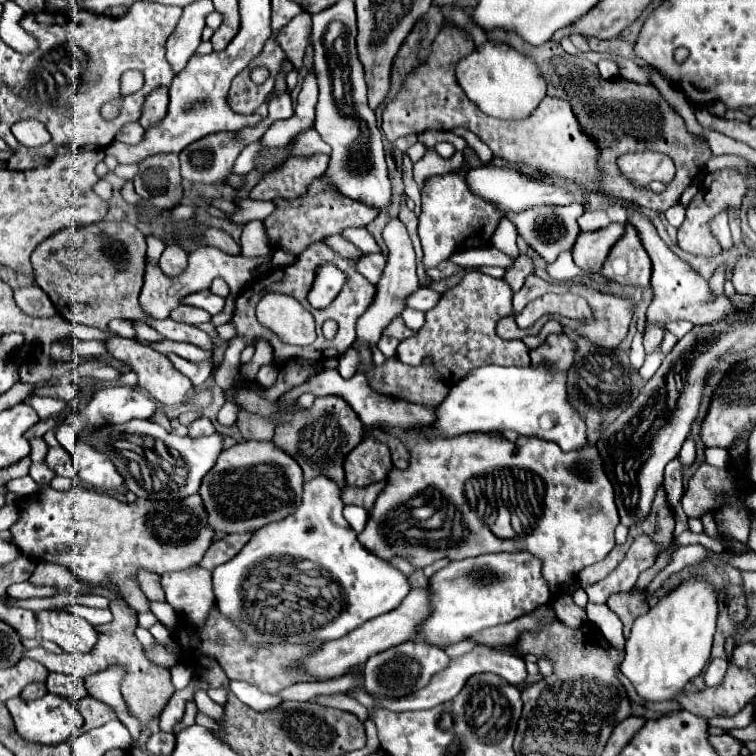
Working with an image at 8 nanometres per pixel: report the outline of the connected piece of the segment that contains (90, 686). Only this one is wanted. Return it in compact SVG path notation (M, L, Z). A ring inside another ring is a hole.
M111 666L103 672L89 674L85 678L85 688L87 688L89 696L93 696L93 698L97 698L97 700L115 708L118 719L128 728L133 744L135 744L140 736L140 722L129 714L127 705L121 695L120 688L123 676L125 676L125 668Z

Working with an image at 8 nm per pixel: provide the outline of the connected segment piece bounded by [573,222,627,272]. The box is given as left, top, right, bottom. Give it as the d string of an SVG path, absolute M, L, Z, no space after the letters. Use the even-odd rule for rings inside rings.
M613 222L607 228L593 230L593 232L581 232L577 238L577 244L573 246L573 258L575 264L589 272L599 272L603 268L605 258L609 256L611 248L619 238L623 238L627 224Z

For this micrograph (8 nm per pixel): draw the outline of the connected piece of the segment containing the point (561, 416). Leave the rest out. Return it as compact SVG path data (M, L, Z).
M547 364L541 366L521 366L521 368L501 368L501 366L481 366L473 370L465 380L451 386L445 400L437 406L437 420L427 430L427 434L443 434L443 436L459 436L465 432L501 432L503 428L511 428L521 436L535 436L543 440L557 442L563 450L581 448L585 438L585 422L579 412L569 402L567 390L567 372L557 372Z

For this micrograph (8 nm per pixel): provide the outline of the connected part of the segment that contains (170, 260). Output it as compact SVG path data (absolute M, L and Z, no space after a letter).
M167 244L165 252L161 254L161 260L159 260L161 270L167 276L177 276L185 270L185 264L187 264L187 252L177 244Z

